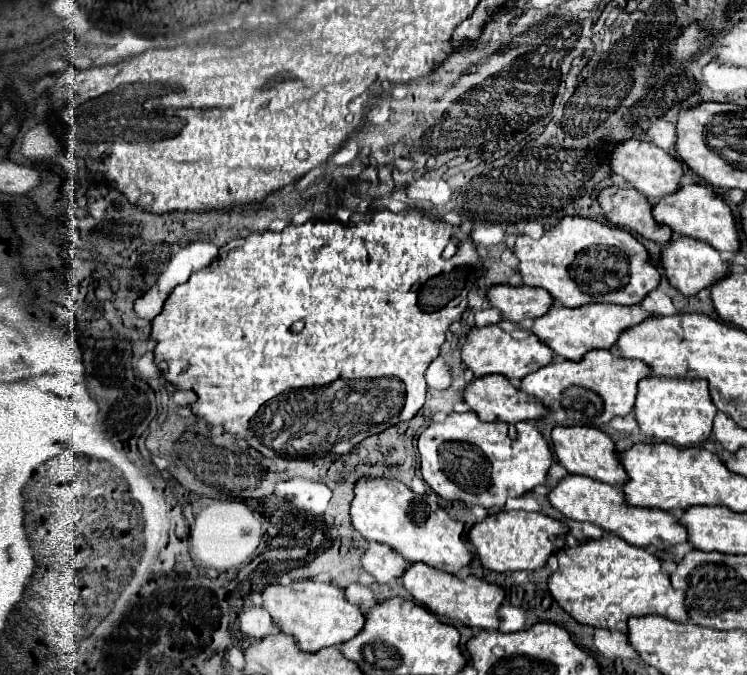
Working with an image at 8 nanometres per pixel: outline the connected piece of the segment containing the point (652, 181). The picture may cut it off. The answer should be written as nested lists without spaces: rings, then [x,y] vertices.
[[[630,139],[626,143],[620,143],[614,149],[614,153],[610,155],[610,163],[612,163],[614,175],[620,175],[630,187],[644,193],[652,203],[662,199],[662,195],[670,195],[672,191],[678,191],[680,179],[684,175],[682,163],[676,157],[672,157],[670,153],[666,153],[664,149],[660,149],[652,143],[638,141],[638,139]]]

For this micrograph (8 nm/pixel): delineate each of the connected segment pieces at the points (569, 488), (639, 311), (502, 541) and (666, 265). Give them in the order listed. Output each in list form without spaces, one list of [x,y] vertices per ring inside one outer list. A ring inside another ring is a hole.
[[[568,475],[564,477],[556,489],[550,491],[548,495],[552,507],[556,507],[562,515],[568,519],[580,521],[580,523],[594,523],[610,533],[616,533],[622,537],[626,543],[634,547],[656,547],[660,551],[666,551],[668,547],[674,547],[678,543],[688,541],[686,527],[668,511],[660,509],[642,509],[642,507],[632,507],[626,503],[622,487],[614,487],[602,481],[594,481],[590,477],[580,477],[580,475]]]
[[[582,305],[576,309],[568,307],[552,307],[544,317],[534,321],[532,333],[536,331],[538,339],[546,343],[558,357],[568,359],[568,361],[580,361],[582,355],[586,355],[592,349],[612,349],[620,337],[622,331],[628,327],[640,325],[644,319],[656,317],[656,313],[650,313],[638,305]]]
[[[500,511],[488,515],[482,523],[476,523],[468,537],[486,569],[506,573],[506,571],[532,571],[544,567],[552,553],[566,547],[566,535],[568,527],[562,521],[556,521],[548,515],[526,511]],[[552,535],[556,537],[556,541],[550,541]]]
[[[690,237],[672,239],[668,249],[662,251],[660,267],[668,275],[670,285],[676,287],[678,291],[682,291],[686,297],[690,297],[690,295],[696,297],[702,289],[708,289],[714,283],[718,283],[720,279],[726,279],[730,275],[730,263],[722,261],[720,253],[714,247],[710,247],[708,243],[702,243],[698,239],[690,239]]]

